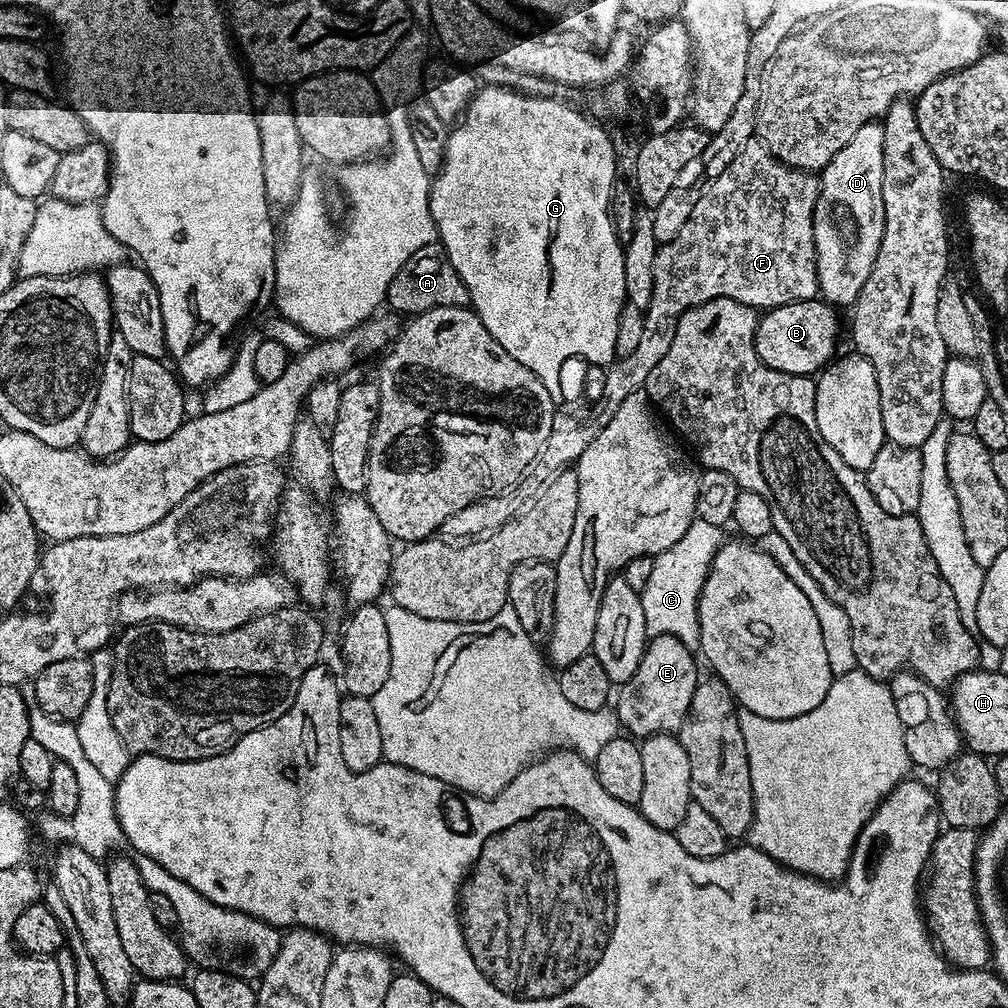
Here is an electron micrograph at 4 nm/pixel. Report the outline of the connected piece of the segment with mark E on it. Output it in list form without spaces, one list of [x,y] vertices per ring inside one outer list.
[[[653,636],[649,639],[638,670],[634,670],[627,682],[619,685],[614,696],[614,711],[621,729],[629,737],[679,733],[698,683],[696,660],[692,656],[695,656],[693,649],[687,648],[673,636]]]

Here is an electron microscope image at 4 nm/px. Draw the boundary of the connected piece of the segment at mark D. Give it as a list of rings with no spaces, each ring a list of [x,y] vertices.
[[[883,123],[862,126],[838,154],[819,173],[820,193],[814,206],[814,246],[819,295],[833,306],[855,305],[884,233],[883,182]]]

